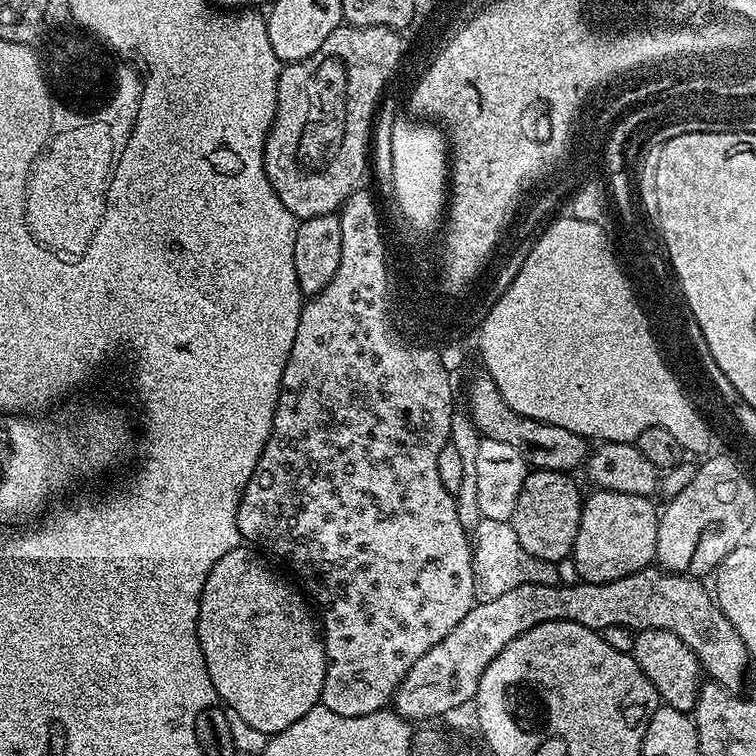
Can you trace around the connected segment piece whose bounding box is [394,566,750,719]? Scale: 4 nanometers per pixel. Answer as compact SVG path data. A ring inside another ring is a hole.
M649 566L634 574L626 574L626 578L618 578L614 582L575 583L514 586L514 590L506 590L506 594L502 594L498 598L490 598L490 602L473 604L470 614L466 614L466 618L462 618L462 622L458 622L458 626L454 626L454 630L450 630L450 634L446 634L446 638L442 638L442 642L438 642L438 646L430 646L430 650L426 650L426 654L422 654L422 658L418 658L418 662L414 662L414 666L410 666L410 670L404 675L404 680L396 688L394 711L406 719L433 719L444 716L447 712L462 707L463 704L471 705L476 699L478 682L482 678L486 666L490 666L490 662L494 662L494 658L498 654L502 654L502 650L506 646L510 646L510 642L514 642L514 638L526 634L526 630L530 630L534 626L551 620L569 620L597 630L603 630L615 624L633 630L667 628L669 632L678 634L678 638L695 654L703 675L707 679L709 676L712 679L709 681L713 685L729 690L739 689L736 687L743 682L744 675L748 672L748 663L750 663L746 642L742 642L738 630L734 630L730 618L726 618L726 614L716 603L713 593L709 589L707 592L700 585L703 583L697 577L685 576L679 572L665 572L659 566Z

